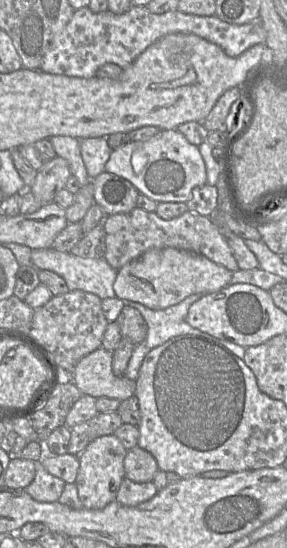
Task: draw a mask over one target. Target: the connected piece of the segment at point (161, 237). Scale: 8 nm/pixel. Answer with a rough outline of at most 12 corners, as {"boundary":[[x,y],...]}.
{"boundary":[[135,207],[104,221],[115,270],[150,249],[201,254],[231,272],[232,251],[209,217],[164,220]]}

